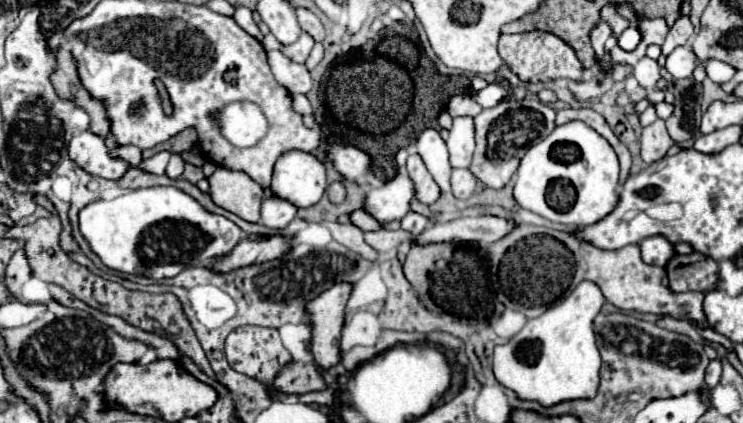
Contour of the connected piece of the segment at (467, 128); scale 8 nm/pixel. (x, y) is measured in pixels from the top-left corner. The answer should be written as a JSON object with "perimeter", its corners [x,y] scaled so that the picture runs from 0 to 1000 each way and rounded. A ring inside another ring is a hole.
{"perimeter":[[[612,279],[610,303],[604,307],[602,350],[604,350],[604,383],[610,397],[631,397],[634,369],[639,355],[637,331],[639,303],[634,279]]]}

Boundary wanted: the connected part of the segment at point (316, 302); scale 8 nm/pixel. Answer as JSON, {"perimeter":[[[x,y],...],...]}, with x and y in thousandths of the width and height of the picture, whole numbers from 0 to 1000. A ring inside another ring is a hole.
{"perimeter":[[[454,667],[413,719],[413,752],[419,771],[419,837],[432,875],[454,865],[456,799],[464,757],[464,723],[475,690],[472,667]]]}

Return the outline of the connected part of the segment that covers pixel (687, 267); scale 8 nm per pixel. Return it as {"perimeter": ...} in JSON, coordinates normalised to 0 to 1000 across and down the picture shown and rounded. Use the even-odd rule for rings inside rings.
{"perimeter":[[[933,596],[927,605],[911,600],[898,624],[898,652],[906,690],[954,690],[968,676],[965,619],[941,596]]]}

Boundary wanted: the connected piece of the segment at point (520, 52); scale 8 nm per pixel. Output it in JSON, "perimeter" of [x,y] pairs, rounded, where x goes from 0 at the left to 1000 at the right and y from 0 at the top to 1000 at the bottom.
{"perimeter":[[[707,76],[707,80],[677,80],[672,90],[672,128],[682,161],[696,175],[704,194],[742,194],[750,184],[766,184],[766,189],[782,189],[785,184],[785,156],[777,142],[771,113],[760,104],[755,90],[739,76]]]}

